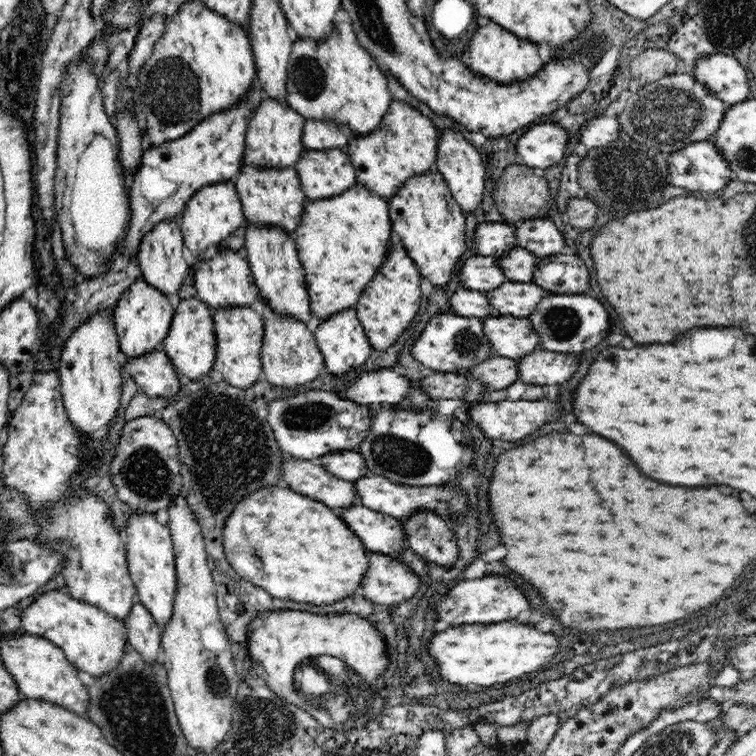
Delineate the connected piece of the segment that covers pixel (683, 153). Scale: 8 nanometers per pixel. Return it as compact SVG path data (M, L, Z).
M712 141L689 144L682 150L666 155L666 159L672 182L680 188L700 190L700 192L720 192L725 190L731 180L737 178L737 174L730 168L721 150Z

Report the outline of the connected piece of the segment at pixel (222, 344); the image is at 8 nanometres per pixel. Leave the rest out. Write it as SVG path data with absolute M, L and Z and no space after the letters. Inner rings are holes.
M251 307L220 308L213 311L216 335L216 360L214 370L220 372L230 386L247 389L262 378L261 352L264 340L263 316Z

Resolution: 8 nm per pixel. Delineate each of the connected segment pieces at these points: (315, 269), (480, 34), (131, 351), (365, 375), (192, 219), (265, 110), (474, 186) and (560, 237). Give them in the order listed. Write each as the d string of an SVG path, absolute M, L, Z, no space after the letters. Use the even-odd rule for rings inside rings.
M358 184L338 196L308 201L298 230L294 232L294 238L305 272L313 316L325 320L346 309L354 309L368 283L383 267L384 260L388 260L388 256L392 254L391 242L395 237L389 215L388 201Z
M490 22L484 28L478 28L478 32L472 32L470 40L470 60L468 67L478 75L482 75L495 83L511 85L522 82L536 76L536 73L543 68L544 62L538 54L538 45L530 43L498 24Z
M138 281L122 294L113 309L114 329L118 335L118 346L123 359L137 359L145 354L162 350L163 340L168 334L175 313L172 302L158 289L146 281Z
M392 369L363 370L359 374L356 380L350 379L348 388L341 396L363 407L376 403L390 407L410 395L410 380Z
M234 180L206 185L195 192L186 203L179 221L189 260L197 261L218 252L223 241L234 234L244 221L243 208Z
M267 99L257 105L246 128L246 146L242 165L254 169L283 169L294 167L303 153L302 130L305 120L302 115L291 109L287 103Z
M445 130L440 133L438 141L436 170L444 177L451 195L456 199L456 203L462 207L464 214L473 213L482 202L485 191L484 164L480 160L480 153L477 149L459 132L455 130Z
M534 218L515 223L518 246L536 257L548 257L568 252L568 240L550 219Z

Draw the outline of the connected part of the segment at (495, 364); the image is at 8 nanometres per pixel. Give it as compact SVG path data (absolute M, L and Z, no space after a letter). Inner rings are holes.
M488 357L484 364L470 370L469 375L494 390L508 388L519 379L520 362L518 359Z

